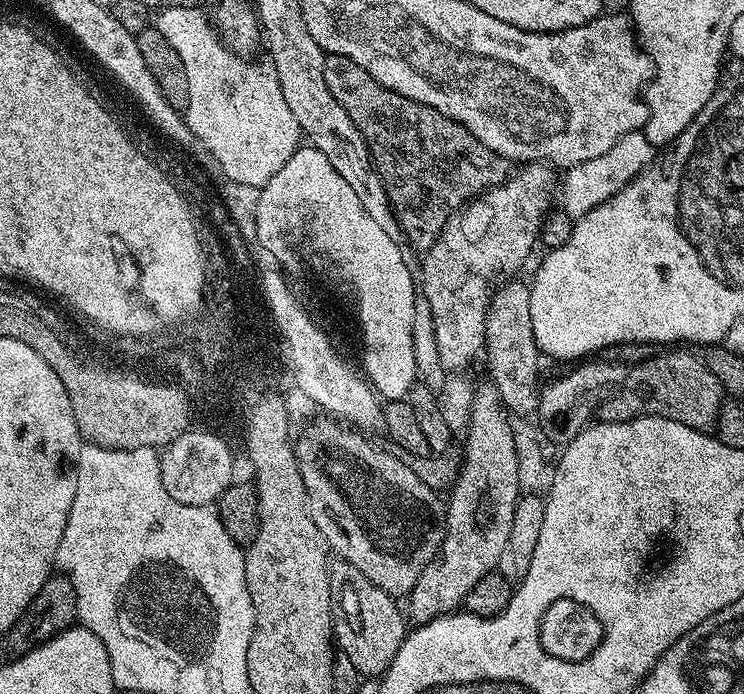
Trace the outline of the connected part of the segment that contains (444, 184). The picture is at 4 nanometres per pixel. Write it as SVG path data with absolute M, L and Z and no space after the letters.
M328 54L324 57L322 71L324 71L326 77L326 86L330 86L330 94L334 94L334 98L338 98L342 110L346 110L346 114L350 114L350 118L356 123L358 130L364 135L364 140L368 143L368 151L372 154L372 163L376 165L376 171L384 179L384 189L388 192L388 202L395 219L398 221L398 228L400 224L405 238L414 247L420 248L419 250L427 250L436 241L438 234L442 230L442 226L447 222L453 210L459 209L465 202L479 196L485 188L492 188L494 185L501 184L501 182L508 179L510 175L510 161L505 156L500 156L494 150L482 146L482 142L478 142L478 138L474 138L474 134L470 134L470 130L466 130L466 126L462 126L458 122L446 118L446 114L442 114L422 102L414 102L410 98L406 98L402 94L398 94L394 90L382 86L377 80L370 78L370 74L366 70L362 70L362 66L358 66L358 62L350 62L350 58L346 58L345 56Z

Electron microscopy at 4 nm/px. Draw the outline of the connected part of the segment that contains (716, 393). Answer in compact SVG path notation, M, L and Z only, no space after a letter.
M676 350L661 351L664 352L661 356L649 355L641 364L629 367L624 383L607 402L600 405L599 419L617 424L623 420L636 420L640 416L661 416L682 422L682 426L690 426L699 432L715 429L720 405L726 399L724 385L699 355L672 351Z

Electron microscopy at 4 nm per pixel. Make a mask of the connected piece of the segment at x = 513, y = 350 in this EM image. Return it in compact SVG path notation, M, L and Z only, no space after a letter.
M520 280L503 284L493 291L492 298L488 301L482 356L483 359L488 359L487 379L498 390L501 405L509 413L530 415L535 413L540 401L538 385L541 383L540 360L542 361L542 353L536 346L530 318L532 289L525 281L523 284Z

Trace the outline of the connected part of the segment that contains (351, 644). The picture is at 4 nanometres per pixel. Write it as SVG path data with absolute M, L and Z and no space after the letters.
M336 562L328 569L330 574L330 602L332 603L332 634L337 649L358 669L361 677L379 678L384 675L394 654L402 646L406 635L405 613L397 601L386 590L374 586L362 570Z

